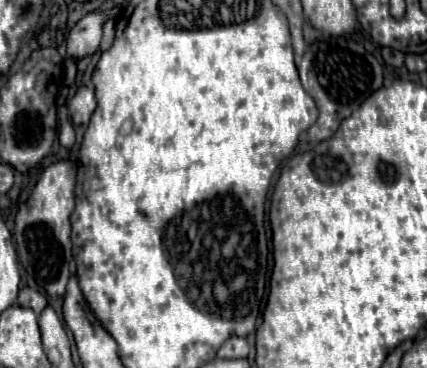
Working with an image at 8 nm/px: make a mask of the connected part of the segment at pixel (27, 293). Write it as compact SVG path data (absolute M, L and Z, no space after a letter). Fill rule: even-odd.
M22 288L20 296L18 296L18 304L22 308L32 308L36 314L40 314L48 306L46 298L42 294L38 294L36 290L32 290L32 288Z

